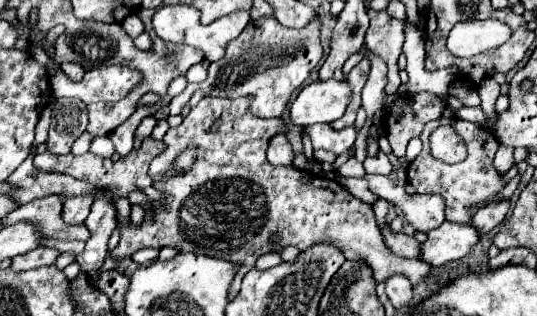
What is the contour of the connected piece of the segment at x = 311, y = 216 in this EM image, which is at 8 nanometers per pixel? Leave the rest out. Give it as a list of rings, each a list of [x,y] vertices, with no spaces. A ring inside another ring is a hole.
[[[246,96],[246,98],[202,98],[190,110],[190,114],[184,118],[184,122],[180,126],[170,128],[166,132],[164,142],[168,148],[160,156],[156,156],[150,164],[150,176],[154,178],[154,188],[162,190],[164,198],[160,202],[154,202],[154,208],[150,214],[146,214],[142,228],[136,228],[132,224],[128,228],[124,228],[122,224],[118,224],[122,236],[120,236],[118,246],[110,252],[110,256],[114,260],[122,260],[142,248],[160,250],[160,248],[170,246],[170,248],[176,248],[178,252],[198,252],[198,254],[218,256],[222,260],[236,262],[236,264],[240,264],[240,270],[230,286],[230,300],[238,294],[242,276],[254,268],[254,262],[258,260],[258,256],[274,250],[276,246],[286,248],[288,244],[294,244],[300,250],[308,250],[314,244],[334,244],[338,250],[344,252],[344,256],[348,260],[366,260],[370,264],[370,268],[374,270],[376,282],[386,282],[394,274],[406,276],[414,286],[424,282],[428,278],[428,274],[432,272],[432,266],[420,258],[406,260],[406,258],[394,256],[394,252],[390,252],[390,248],[386,248],[382,232],[376,226],[372,206],[354,198],[336,178],[318,176],[312,172],[296,170],[292,166],[286,168],[286,166],[268,164],[266,148],[268,148],[270,136],[286,134],[288,126],[284,124],[282,118],[254,116],[250,112],[250,102],[252,102],[250,96]],[[218,118],[222,120],[220,130],[208,132],[210,122],[214,122]],[[188,144],[198,146],[198,158],[196,158],[192,170],[186,174],[170,176],[166,182],[162,182],[166,172],[172,168],[172,162],[178,156],[178,152],[184,150]],[[272,236],[278,236],[280,240],[276,244],[272,244],[272,240],[270,240]]]

